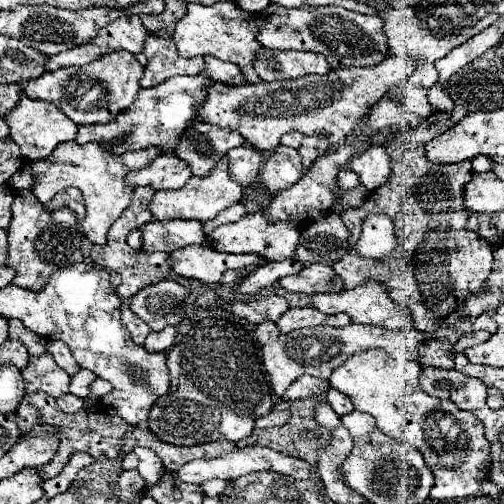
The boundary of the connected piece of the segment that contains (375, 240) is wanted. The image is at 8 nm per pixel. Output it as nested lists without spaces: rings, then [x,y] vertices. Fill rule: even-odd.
[[[370,214],[362,224],[362,234],[354,248],[358,258],[384,258],[396,244],[398,238],[392,218],[386,214]]]

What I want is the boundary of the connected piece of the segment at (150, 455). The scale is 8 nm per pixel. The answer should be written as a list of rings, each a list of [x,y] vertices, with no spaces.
[[[136,446],[132,452],[134,452],[134,454],[138,456],[138,460],[140,460],[138,472],[142,474],[142,478],[146,480],[146,484],[152,484],[152,480],[156,480],[156,476],[160,476],[160,468],[162,468],[160,458],[158,458],[156,452],[152,452],[150,448],[140,448],[140,446]]]

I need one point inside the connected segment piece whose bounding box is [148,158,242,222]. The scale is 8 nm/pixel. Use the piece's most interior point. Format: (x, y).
(202, 199)

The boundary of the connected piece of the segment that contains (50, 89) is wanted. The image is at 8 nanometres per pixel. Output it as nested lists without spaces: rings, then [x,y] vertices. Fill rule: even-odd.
[[[124,50],[108,52],[86,66],[68,66],[56,72],[44,72],[36,80],[28,80],[24,92],[32,100],[44,100],[58,106],[78,126],[86,124],[108,124],[120,112],[130,108],[140,92],[138,80],[144,68],[138,60]]]

